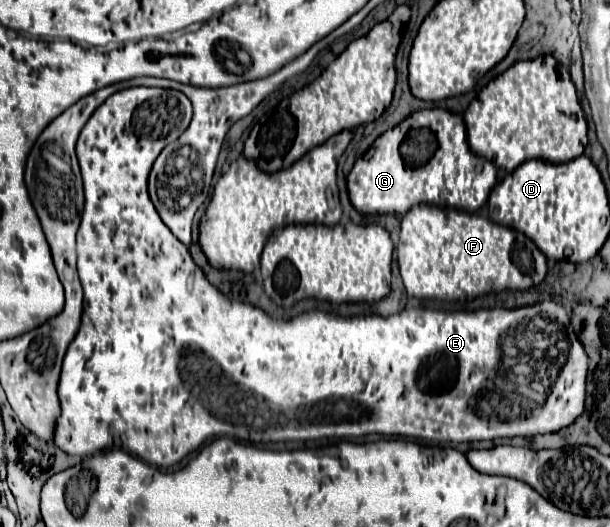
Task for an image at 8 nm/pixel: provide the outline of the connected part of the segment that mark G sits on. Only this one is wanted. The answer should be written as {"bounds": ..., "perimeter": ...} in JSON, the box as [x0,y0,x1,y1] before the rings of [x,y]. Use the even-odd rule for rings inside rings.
{"bounds":[347,109,497,215],"perimeter":[[[421,109],[403,119],[393,129],[385,131],[375,143],[361,155],[347,177],[349,199],[359,213],[395,213],[405,215],[411,207],[429,203],[437,207],[455,207],[469,213],[481,209],[487,201],[497,179],[497,169],[491,161],[473,155],[467,145],[467,129],[461,115],[445,109]],[[413,129],[429,129],[435,135],[435,153],[427,157],[423,165],[403,169],[403,155],[399,151],[403,139]]]}

